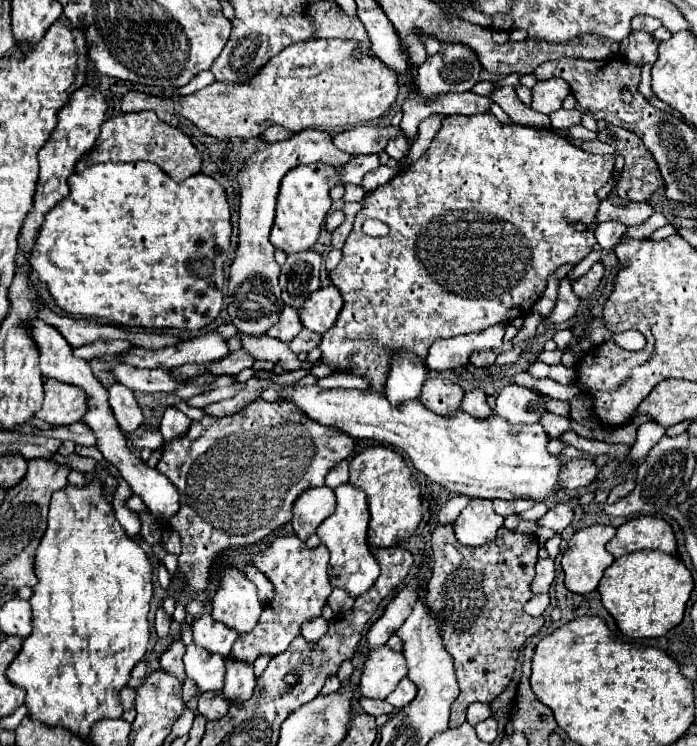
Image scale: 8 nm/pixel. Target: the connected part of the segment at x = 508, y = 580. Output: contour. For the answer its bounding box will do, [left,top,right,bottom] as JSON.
[425,525,545,727]

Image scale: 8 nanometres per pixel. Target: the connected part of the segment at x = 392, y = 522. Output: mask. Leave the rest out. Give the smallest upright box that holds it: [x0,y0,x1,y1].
[349,445,421,547]

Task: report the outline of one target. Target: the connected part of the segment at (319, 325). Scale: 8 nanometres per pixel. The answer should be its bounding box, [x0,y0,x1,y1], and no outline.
[299,285,343,335]

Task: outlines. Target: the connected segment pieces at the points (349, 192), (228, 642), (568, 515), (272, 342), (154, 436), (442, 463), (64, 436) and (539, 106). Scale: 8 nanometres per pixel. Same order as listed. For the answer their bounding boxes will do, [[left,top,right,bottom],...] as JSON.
[[343,183,365,201],[193,613,239,657],[537,505,573,533],[241,335,299,371],[133,429,163,449],[281,385,563,501],[39,421,95,447],[531,77,569,115]]

